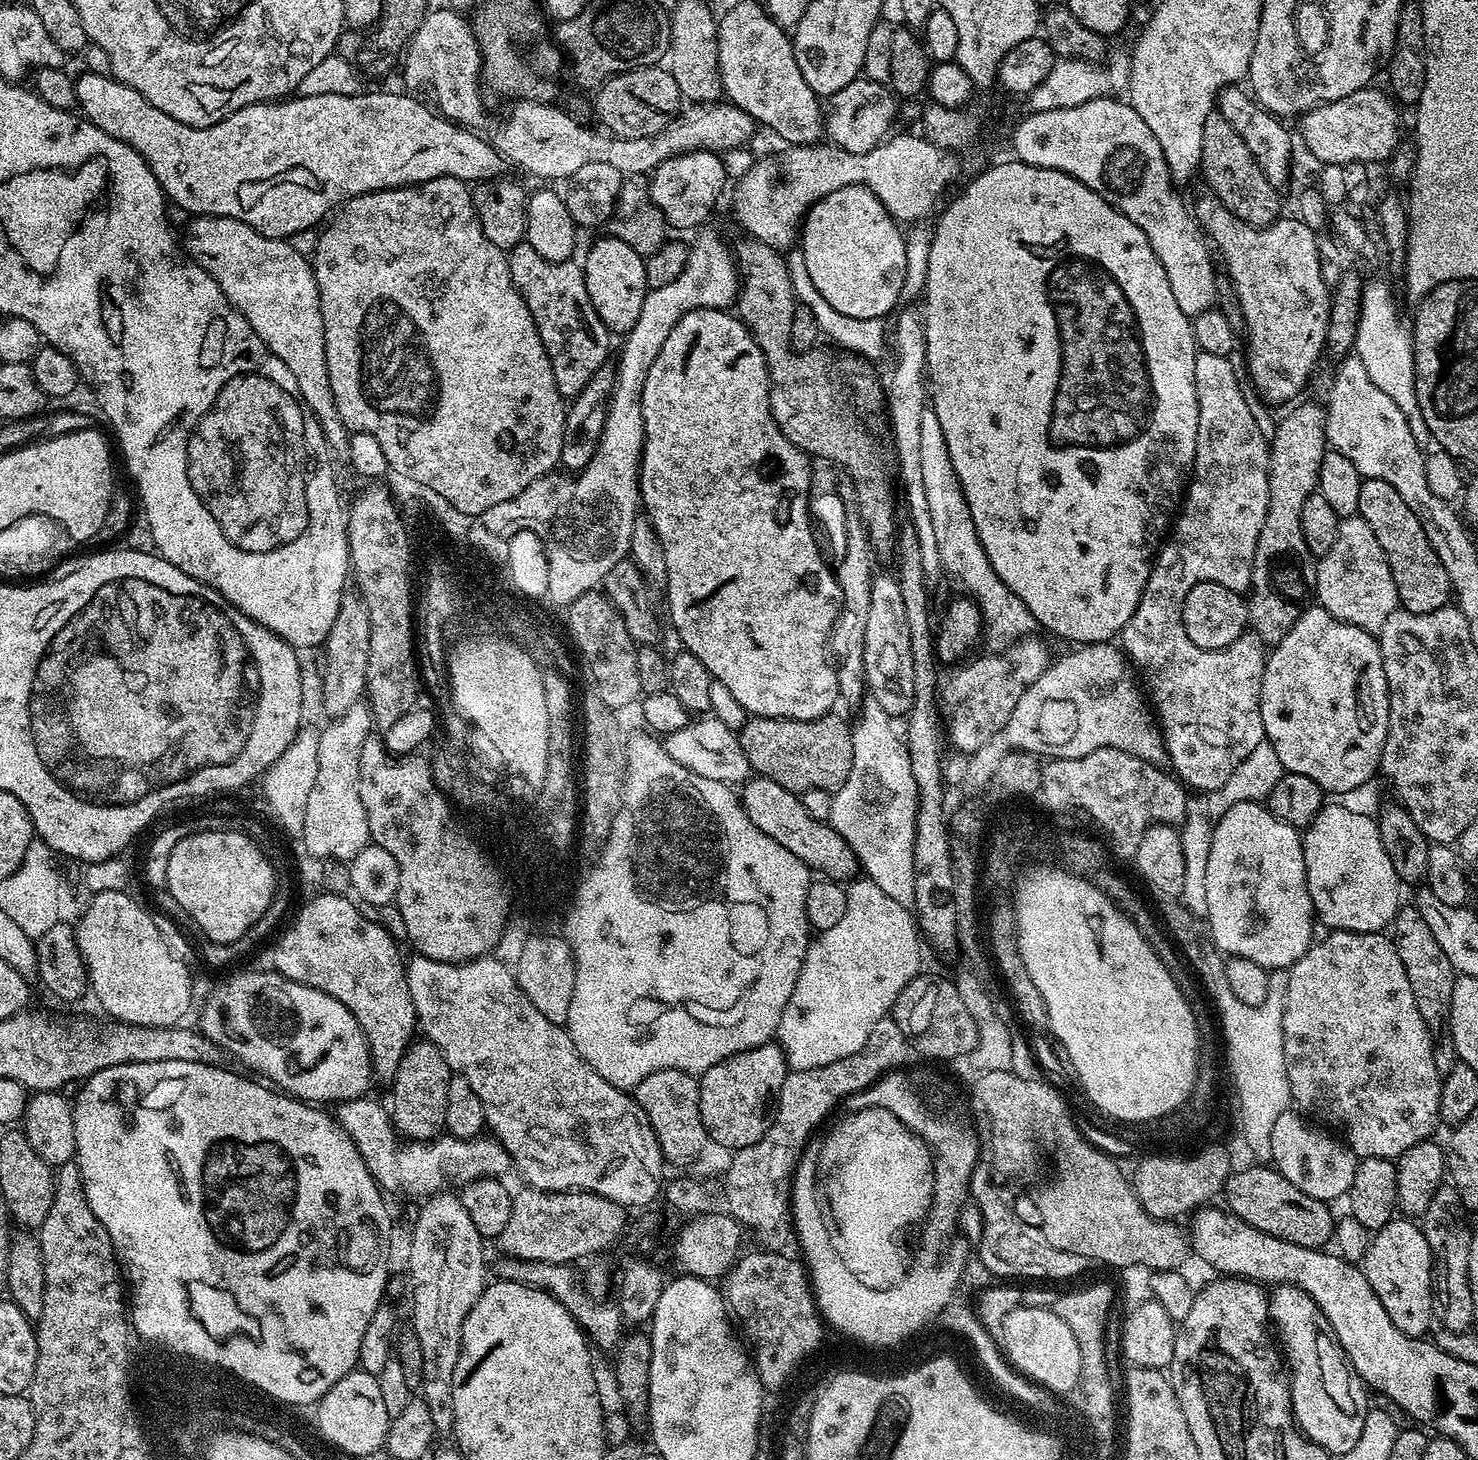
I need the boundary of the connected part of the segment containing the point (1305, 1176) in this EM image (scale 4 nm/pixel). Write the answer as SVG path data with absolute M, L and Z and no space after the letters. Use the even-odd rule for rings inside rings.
M1289 1110L1278 1114L1278 1122L1274 1122L1274 1130L1270 1134L1271 1163L1277 1172L1281 1172L1298 1190L1306 1190L1310 1198L1318 1198L1325 1202L1333 1202L1347 1197L1350 1186L1354 1182L1358 1157L1343 1139L1335 1140L1323 1132L1323 1127L1315 1123L1307 1124L1299 1111Z

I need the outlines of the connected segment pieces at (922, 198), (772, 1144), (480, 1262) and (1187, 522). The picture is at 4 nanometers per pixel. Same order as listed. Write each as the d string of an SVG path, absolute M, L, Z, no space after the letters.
M892 134L885 139L884 143L879 144L874 150L870 150L866 154L854 154L852 152L847 152L841 148L836 147L835 144L831 142L817 142L815 144L797 144L795 146L785 147L784 153L780 156L780 161L776 160L760 160L744 177L740 180L740 185L736 188L736 201L732 204L732 212L736 215L736 220L745 228L747 235L749 237L766 242L772 248L777 250L785 250L792 243L797 243L798 240L798 229L801 227L802 221L809 208L813 208L815 204L818 203L822 198L826 198L826 194L834 194L834 190L842 190L842 186L850 186L851 184L865 184L869 190L872 191L877 198L882 201L886 206L888 213L893 216L898 222L905 222L904 220L916 220L912 222L920 222L923 216L928 216L932 211L935 213L937 211L936 203L940 200L940 195L944 192L944 187L951 182L956 176L956 160L951 151L946 148L939 148L936 144L933 144L931 140L925 138L923 135L920 136L896 136L897 134Z
M891 1015L883 1016L870 1030L866 1046L860 1052L850 1054L838 1062L818 1066L810 1070L789 1071L782 1082L776 1110L766 1134L758 1142L745 1148L735 1149L726 1164L724 1176L724 1200L728 1215L740 1221L745 1229L756 1235L761 1249L780 1250L794 1236L789 1196L792 1176L804 1149L813 1139L812 1131L828 1116L836 1103L847 1101L855 1092L862 1092L876 1083L887 1072L900 1070L909 1063L910 1045L906 1034L898 1030L898 1022Z
M452 1192L437 1193L429 1197L418 1212L412 1230L408 1266L412 1274L412 1320L410 1327L418 1334L418 1343L422 1345L422 1382L419 1395L430 1406L434 1414L434 1426L437 1433L451 1433L454 1428L454 1370L458 1370L458 1354L462 1346L462 1326L470 1310L478 1302L486 1287L486 1264L484 1262L483 1237L470 1219L470 1214L462 1206L459 1195Z
M1201 350L1196 353L1194 386L1198 394L1198 438L1194 471L1191 473L1182 507L1171 525L1172 537L1163 541L1146 582L1146 590L1122 633L1123 651L1138 669L1142 680L1144 675L1143 683L1146 688L1148 683L1151 703L1152 700L1156 703L1154 715L1164 733L1171 771L1189 789L1196 792L1209 792L1222 786L1222 782L1226 782L1226 778L1234 774L1242 758L1246 758L1246 754L1250 754L1254 746L1265 743L1266 740L1260 709L1266 659L1264 641L1255 634L1248 634L1235 640L1227 648L1199 648L1194 646L1194 642L1190 642L1182 626L1182 602L1186 602L1186 594L1190 594L1194 586L1211 582L1241 594L1251 589L1258 534L1262 534L1262 526L1266 522L1270 506L1270 440L1266 432L1264 436L1243 390L1240 389L1240 380L1236 377L1231 362L1227 356Z

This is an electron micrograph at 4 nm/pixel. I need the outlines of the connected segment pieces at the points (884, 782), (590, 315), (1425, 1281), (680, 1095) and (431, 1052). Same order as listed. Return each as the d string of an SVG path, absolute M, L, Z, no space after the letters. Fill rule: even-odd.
M865 695L858 712L858 720L851 727L854 749L850 774L833 793L828 822L854 850L867 879L881 887L894 902L913 909L916 905L913 848L917 833L917 783L910 768L908 747L896 736L892 717L872 695Z
M526 242L515 244L510 249L508 265L514 286L522 294L526 306L530 306L534 326L550 358L550 366L554 370L554 382L561 396L565 398L579 396L581 390L590 382L590 378L594 378L594 374L609 363L608 339L610 339L607 326L602 322L602 318L598 318L590 302L583 267L572 260L550 262L542 258L542 254L538 254L538 250L534 250Z
M1394 1218L1386 1226L1375 1229L1362 1267L1374 1294L1378 1294L1378 1302L1382 1302L1386 1314L1390 1314L1390 1322L1394 1322L1402 1334L1420 1338L1434 1324L1434 1265L1424 1229L1414 1223L1408 1218Z
M654 1070L634 1090L634 1099L646 1110L650 1126L658 1138L665 1161L672 1164L692 1164L703 1157L710 1141L700 1113L700 1081L691 1072Z
M420 1038L408 1045L396 1075L390 1080L392 1084L390 1115L392 1124L401 1137L427 1142L435 1140L445 1131L446 1094L450 1094L453 1075L452 1067L446 1062L437 1044L432 1044L426 1038Z

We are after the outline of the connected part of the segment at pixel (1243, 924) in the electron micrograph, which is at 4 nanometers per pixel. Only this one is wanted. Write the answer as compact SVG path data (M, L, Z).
M1238 802L1238 806L1230 806L1226 814L1216 823L1214 838L1210 842L1210 858L1206 862L1206 910L1208 915L1206 923L1212 931L1212 940L1221 953L1229 957L1241 956L1250 958L1250 962L1258 962L1258 966L1269 970L1281 968L1287 970L1292 967L1306 950L1311 948L1314 943L1312 936L1312 924L1314 925L1314 913L1312 910L1312 899L1308 893L1308 883L1306 882L1306 866L1304 865L1304 842L1301 833L1294 826L1282 822L1275 814L1260 802Z

